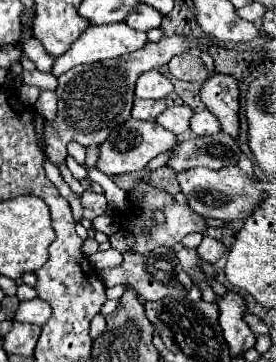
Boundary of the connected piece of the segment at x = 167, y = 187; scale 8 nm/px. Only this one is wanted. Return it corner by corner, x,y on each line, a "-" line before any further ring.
159,167
157,171
149,173
147,181
149,181
153,187
157,187
157,189
161,189
161,191
165,191
165,193
177,195
177,193
179,193
179,183
177,183
175,175
177,175
177,173
175,173
173,169
167,169
167,167

